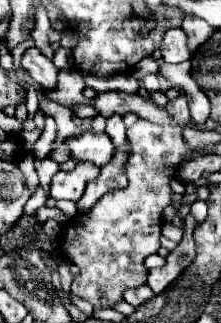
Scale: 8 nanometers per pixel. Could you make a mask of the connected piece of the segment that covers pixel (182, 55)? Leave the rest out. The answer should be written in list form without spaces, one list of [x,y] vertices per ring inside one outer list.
[[[171,28],[166,31],[162,40],[161,57],[164,62],[186,62],[190,60],[190,50],[188,50],[187,36],[181,28]]]

